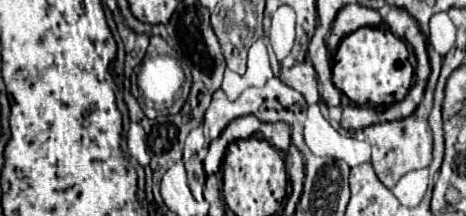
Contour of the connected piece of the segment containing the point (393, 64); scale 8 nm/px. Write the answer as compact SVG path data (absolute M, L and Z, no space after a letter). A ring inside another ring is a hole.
M362 27L342 39L332 67L334 85L356 105L388 107L406 97L412 85L414 69L408 61L408 49L402 39L382 27Z

